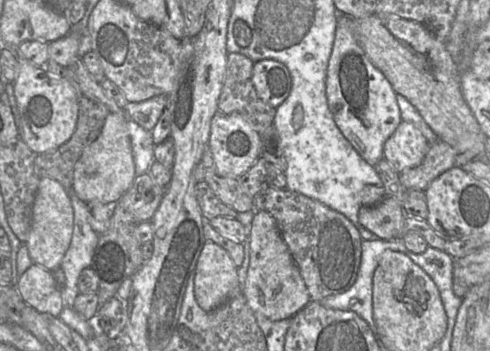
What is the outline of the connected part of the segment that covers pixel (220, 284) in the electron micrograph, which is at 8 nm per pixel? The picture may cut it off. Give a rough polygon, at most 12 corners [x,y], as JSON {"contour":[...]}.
{"contour":[[206,241],[194,275],[198,305],[212,311],[239,290],[237,267]]}

